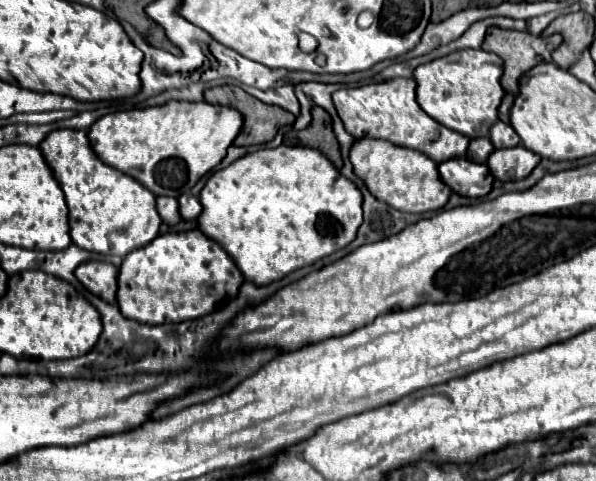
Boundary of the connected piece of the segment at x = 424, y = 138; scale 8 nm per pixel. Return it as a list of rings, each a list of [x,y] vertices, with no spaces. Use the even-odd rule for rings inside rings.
[[[397,77],[381,83],[341,88],[333,93],[333,105],[345,125],[345,131],[355,139],[361,137],[387,139],[399,147],[417,149],[437,163],[445,159],[453,159],[457,155],[465,155],[469,145],[469,139],[465,135],[443,127],[417,105],[413,79]]]

